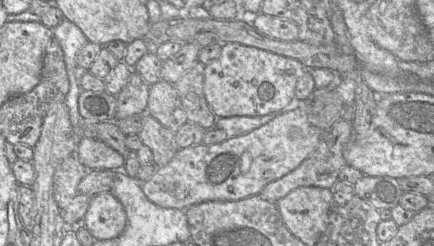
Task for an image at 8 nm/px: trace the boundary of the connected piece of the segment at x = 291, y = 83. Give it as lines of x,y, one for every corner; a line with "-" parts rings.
224,43
220,56
204,67
204,96
217,118
280,113
295,103
297,81
307,70
293,58
240,43

